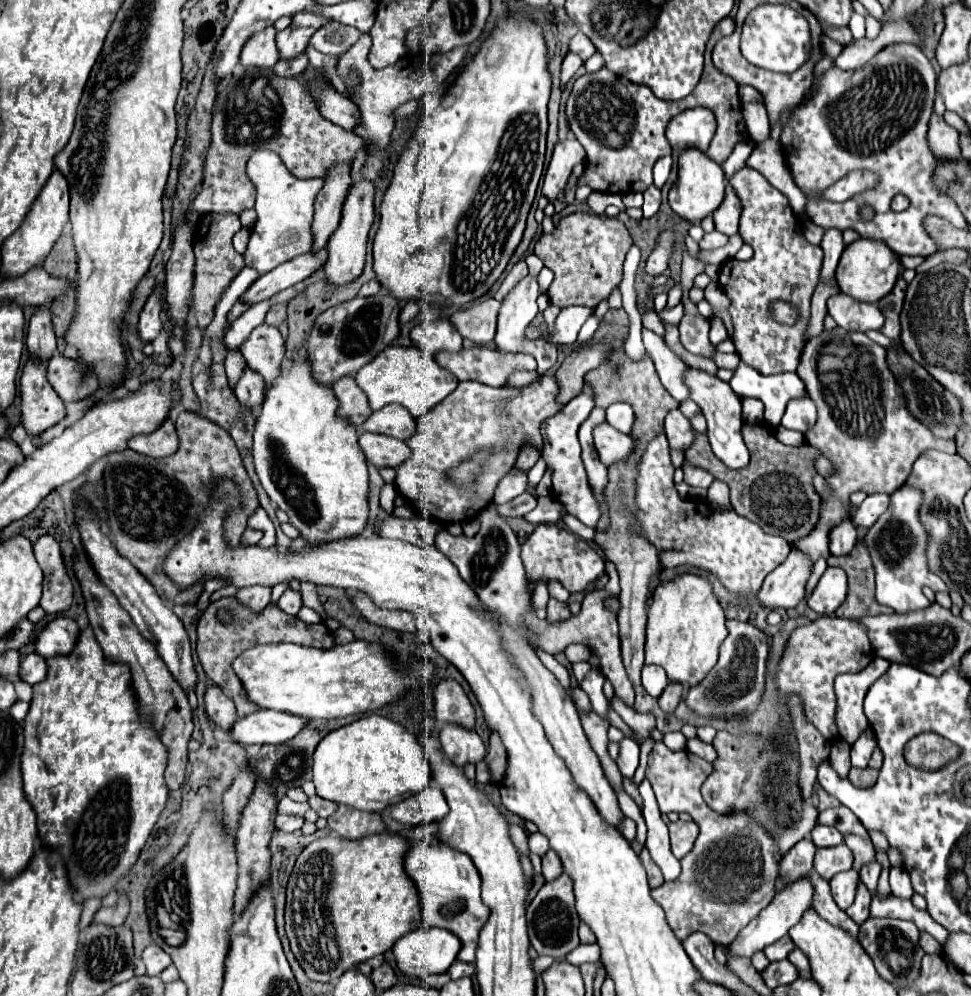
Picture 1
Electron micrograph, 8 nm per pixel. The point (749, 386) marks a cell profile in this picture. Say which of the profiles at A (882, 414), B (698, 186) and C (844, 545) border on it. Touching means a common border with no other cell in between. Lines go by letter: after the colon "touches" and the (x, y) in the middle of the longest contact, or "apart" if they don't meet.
A: touches (803, 383)
B: apart
C: apart

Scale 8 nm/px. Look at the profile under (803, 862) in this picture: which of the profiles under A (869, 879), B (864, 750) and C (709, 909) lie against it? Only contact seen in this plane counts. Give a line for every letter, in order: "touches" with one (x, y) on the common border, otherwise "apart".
A: apart
B: apart
C: touches (777, 875)

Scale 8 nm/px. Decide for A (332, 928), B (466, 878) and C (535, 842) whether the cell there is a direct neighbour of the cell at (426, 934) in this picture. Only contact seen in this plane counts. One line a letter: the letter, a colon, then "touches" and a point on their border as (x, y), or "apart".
A: touches (406, 933)
B: touches (451, 931)
C: apart

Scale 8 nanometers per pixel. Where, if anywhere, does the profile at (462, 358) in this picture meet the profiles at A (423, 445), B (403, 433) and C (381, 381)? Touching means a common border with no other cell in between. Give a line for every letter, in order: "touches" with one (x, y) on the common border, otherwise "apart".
A: touches (482, 384)
B: apart
C: touches (445, 368)

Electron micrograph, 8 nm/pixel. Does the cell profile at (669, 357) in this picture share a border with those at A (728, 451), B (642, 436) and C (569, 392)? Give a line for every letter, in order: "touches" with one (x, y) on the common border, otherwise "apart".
A: touches (684, 383)
B: touches (659, 379)
C: apart

